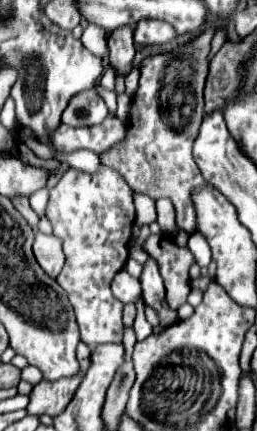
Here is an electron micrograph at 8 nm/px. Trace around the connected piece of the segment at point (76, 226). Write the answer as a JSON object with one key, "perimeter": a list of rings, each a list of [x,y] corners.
{"perimeter":[[[101,166],[97,174],[87,174],[69,168],[57,186],[49,192],[47,218],[53,224],[53,234],[63,242],[67,262],[57,276],[57,282],[67,290],[75,308],[81,342],[91,350],[99,344],[121,344],[123,338],[123,304],[111,294],[111,280],[127,262],[127,242],[131,242],[131,228],[135,222],[133,192],[127,182],[111,168]]]}

